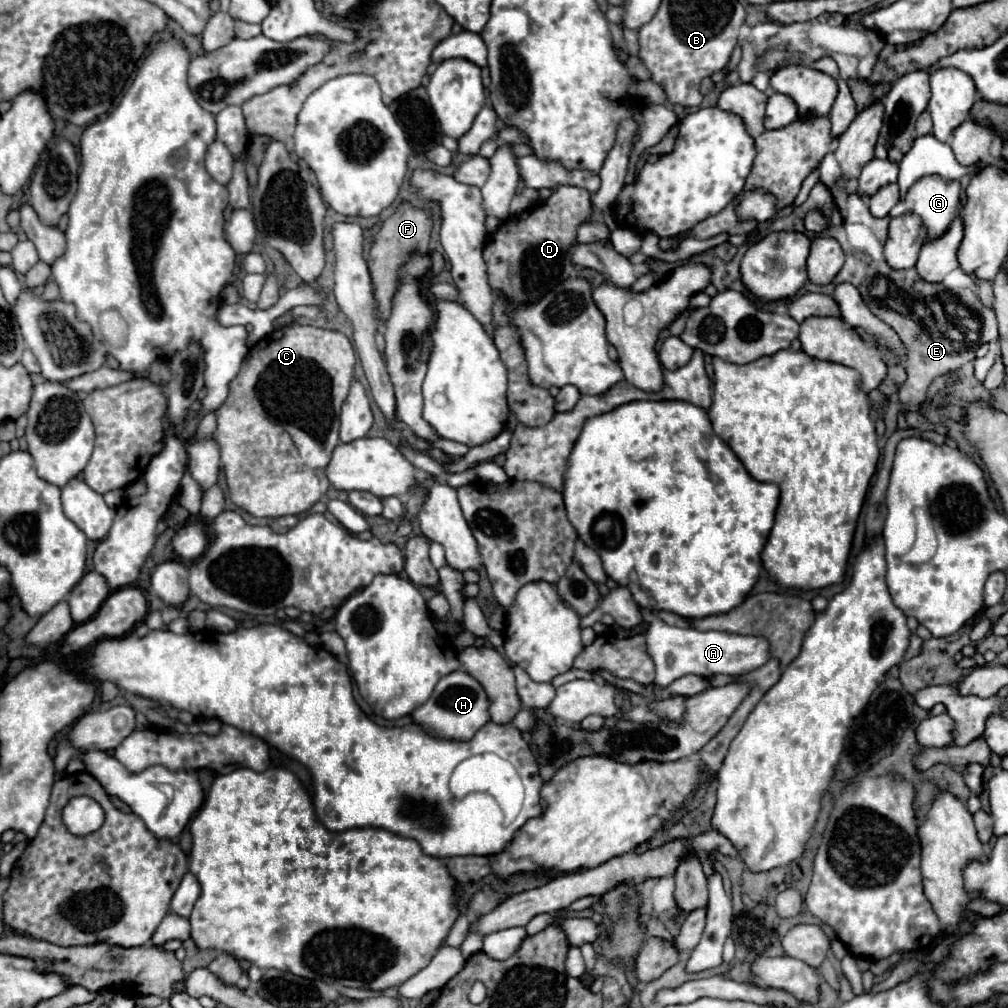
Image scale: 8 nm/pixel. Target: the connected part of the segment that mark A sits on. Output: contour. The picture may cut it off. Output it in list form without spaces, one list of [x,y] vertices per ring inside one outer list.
[[[641,608],[641,614],[643,614],[643,624],[647,626],[643,632],[647,654],[651,656],[657,672],[653,686],[657,688],[665,688],[667,684],[671,684],[673,680],[685,674],[697,674],[705,678],[711,678],[715,674],[745,674],[763,666],[769,660],[769,642],[765,638],[739,636],[739,634],[717,632],[717,630],[699,632],[693,628],[669,626],[647,608]]]

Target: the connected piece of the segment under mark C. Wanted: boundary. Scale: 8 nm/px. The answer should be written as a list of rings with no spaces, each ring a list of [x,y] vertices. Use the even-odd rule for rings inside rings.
[[[291,322],[289,326],[283,326],[279,330],[273,330],[269,336],[265,336],[263,340],[259,340],[249,354],[245,356],[239,374],[235,376],[235,380],[231,380],[229,384],[229,396],[223,402],[223,406],[219,406],[215,410],[217,414],[217,428],[213,432],[213,440],[219,444],[221,450],[221,464],[227,476],[227,488],[229,488],[229,498],[235,506],[243,508],[245,512],[257,516],[257,518],[279,518],[279,516],[287,516],[287,514],[301,514],[307,508],[311,508],[315,502],[319,502],[319,498],[329,490],[329,482],[325,476],[325,466],[331,460],[331,454],[335,450],[335,446],[339,444],[339,410],[343,400],[347,398],[349,392],[349,384],[353,380],[353,366],[355,366],[355,352],[353,346],[349,342],[349,338],[337,330],[325,330],[325,328],[315,328],[315,326],[301,326],[297,322]]]

